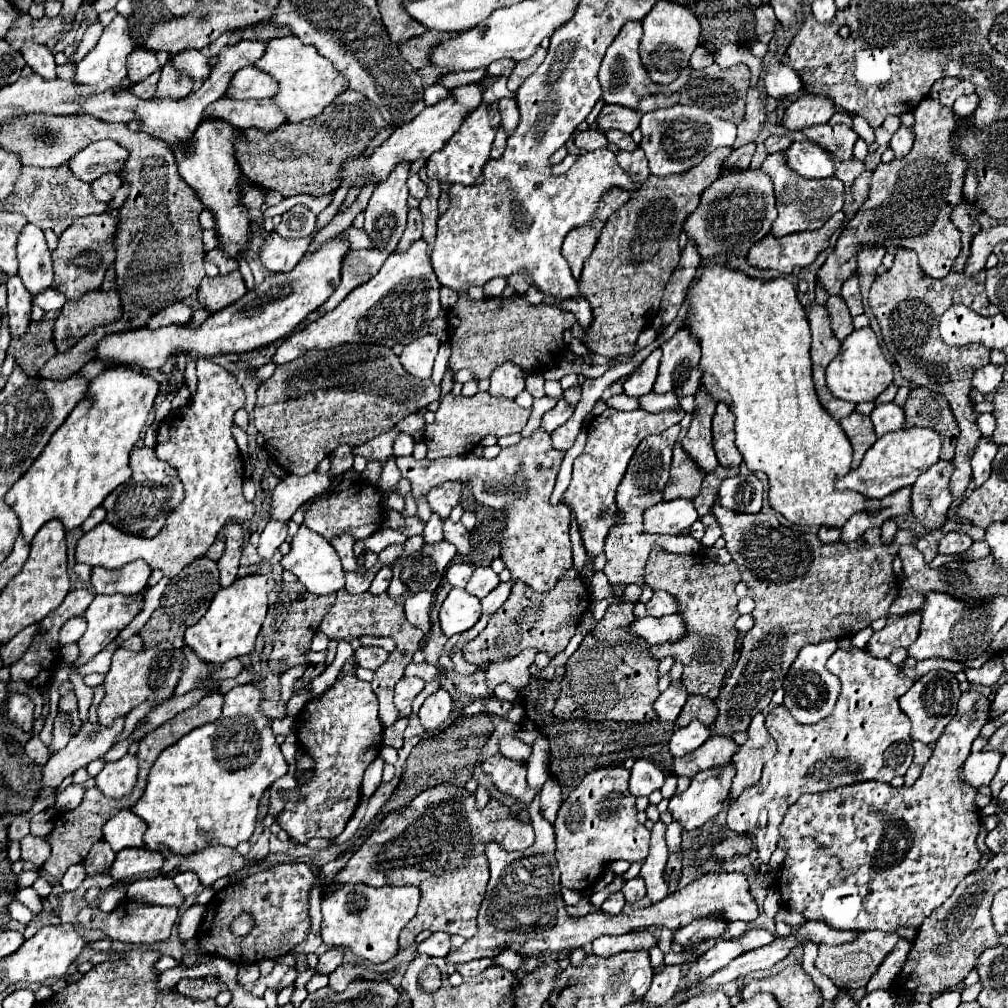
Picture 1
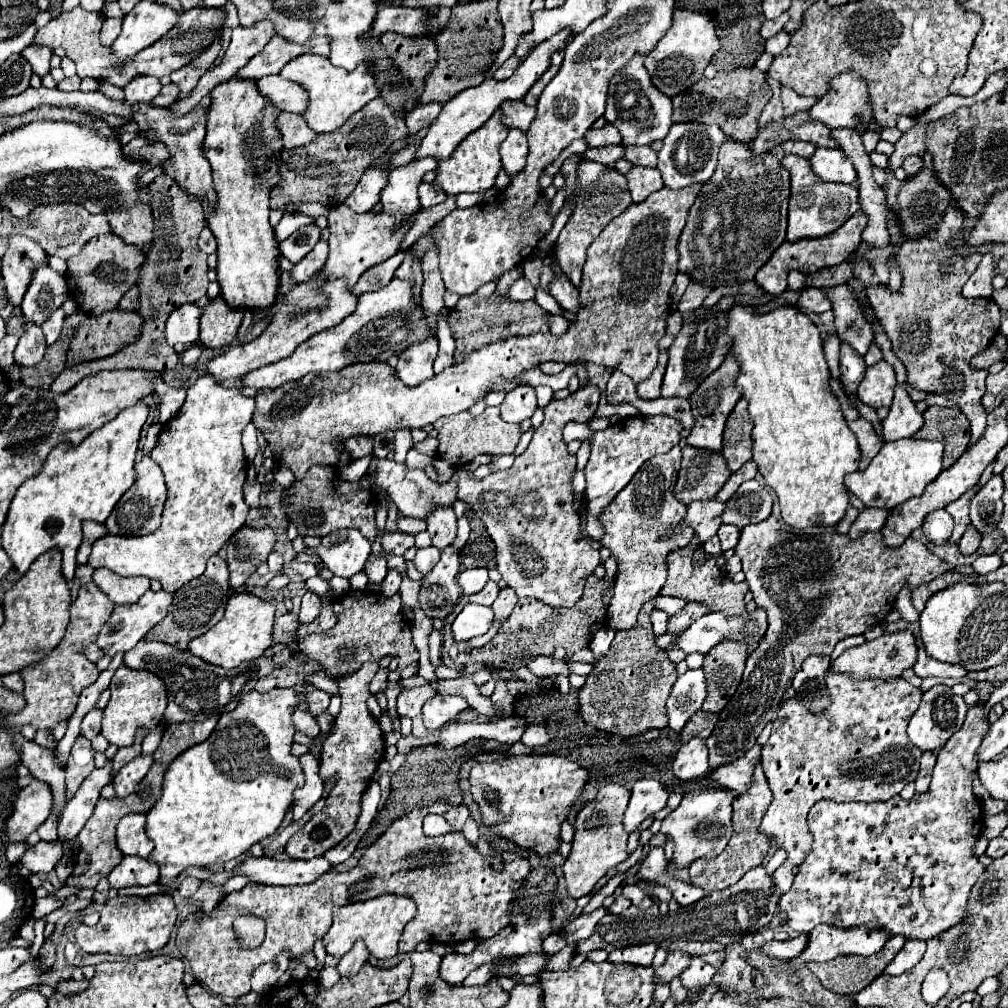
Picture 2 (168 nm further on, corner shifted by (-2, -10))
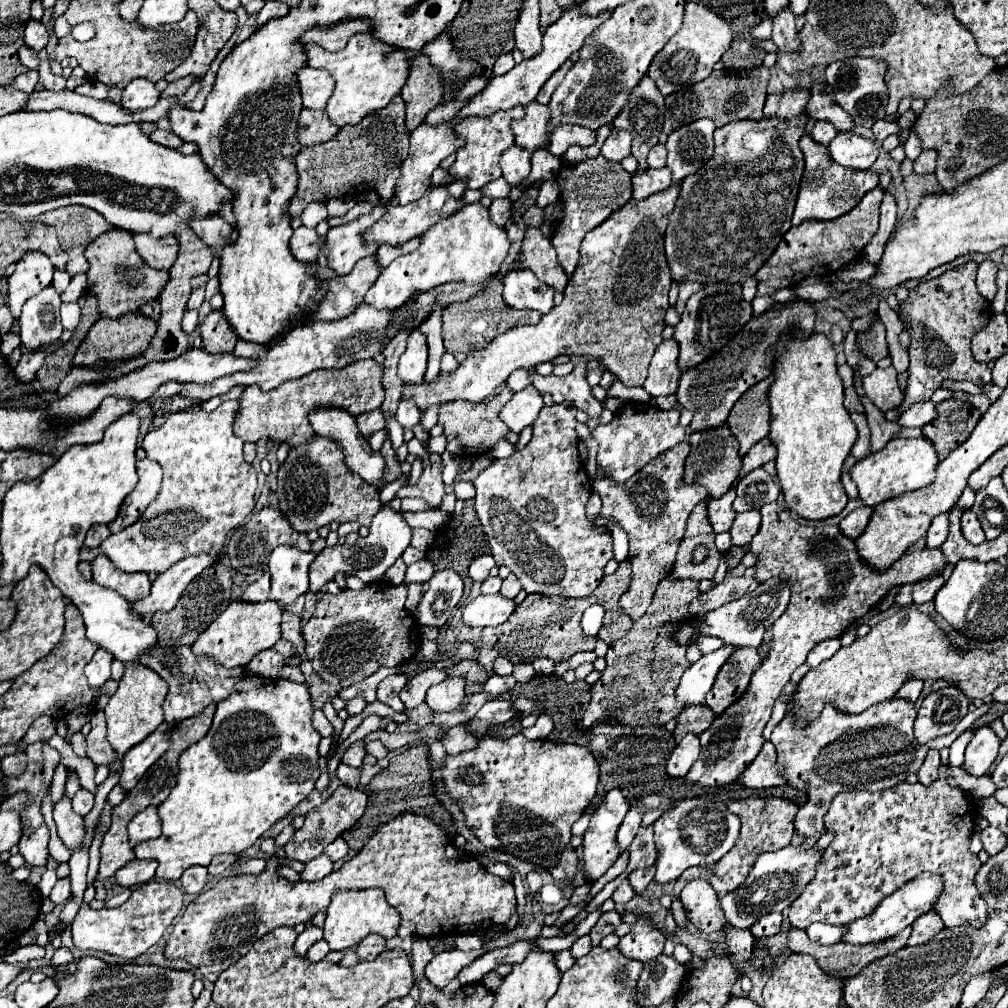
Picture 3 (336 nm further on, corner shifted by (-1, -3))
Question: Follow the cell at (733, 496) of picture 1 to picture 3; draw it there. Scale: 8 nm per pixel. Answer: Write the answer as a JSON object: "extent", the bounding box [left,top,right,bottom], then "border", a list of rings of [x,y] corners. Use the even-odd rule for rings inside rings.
{"extent":[734,470,780,512],"border":[[[752,470],[742,482],[736,486],[736,500],[734,500],[734,510],[736,512],[746,512],[746,510],[760,510],[762,504],[776,502],[780,494],[778,482],[764,470]]]}

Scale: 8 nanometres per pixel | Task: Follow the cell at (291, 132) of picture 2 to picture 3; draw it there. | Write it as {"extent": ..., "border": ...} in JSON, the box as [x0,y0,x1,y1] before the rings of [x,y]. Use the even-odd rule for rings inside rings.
{"extent":[298,110,338,146],"border":[[[302,110],[298,120],[298,140],[302,146],[314,146],[332,140],[338,134],[338,126],[326,116],[326,110]]]}

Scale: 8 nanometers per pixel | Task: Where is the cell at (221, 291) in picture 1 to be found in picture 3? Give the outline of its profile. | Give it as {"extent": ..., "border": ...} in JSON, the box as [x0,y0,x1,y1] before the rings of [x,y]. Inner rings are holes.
{"extent":[200,310,236,354],"border":[[[214,310],[200,324],[200,336],[204,342],[204,350],[210,354],[232,352],[236,344],[236,334],[228,328],[228,320],[222,310]]]}

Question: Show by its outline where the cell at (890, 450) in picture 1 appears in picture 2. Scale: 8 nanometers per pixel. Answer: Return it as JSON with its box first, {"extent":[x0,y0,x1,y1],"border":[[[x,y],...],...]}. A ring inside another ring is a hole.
{"extent":[845,439,943,511],"border":[[[901,439],[885,443],[865,471],[855,471],[845,477],[845,487],[853,495],[857,495],[865,503],[865,507],[879,507],[891,511],[893,507],[905,503],[907,499],[921,495],[923,489],[931,481],[935,481],[935,477],[943,471],[941,459],[943,459],[943,445],[939,441]]]}

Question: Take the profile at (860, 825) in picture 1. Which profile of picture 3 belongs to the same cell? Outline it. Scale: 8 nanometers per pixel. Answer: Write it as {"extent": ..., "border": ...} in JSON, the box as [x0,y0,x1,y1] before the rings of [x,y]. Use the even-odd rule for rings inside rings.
{"extent":[790,764,986,930],"border":[[[942,764],[940,778],[930,786],[898,782],[882,792],[856,790],[834,798],[824,824],[826,830],[836,832],[836,838],[824,850],[812,884],[790,906],[790,924],[794,928],[806,930],[812,922],[850,924],[874,912],[880,900],[926,870],[944,878],[946,890],[934,910],[940,912],[946,928],[978,928],[986,922],[986,902],[974,886],[980,860],[970,852],[976,810],[966,792],[948,784],[946,768]]]}

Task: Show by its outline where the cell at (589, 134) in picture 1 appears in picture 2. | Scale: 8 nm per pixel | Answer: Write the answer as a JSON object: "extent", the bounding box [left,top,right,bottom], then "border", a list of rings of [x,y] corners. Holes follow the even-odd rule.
{"extent":[583,145,623,167],"border":[[[609,145],[609,147],[593,147],[593,149],[587,149],[583,153],[585,159],[591,159],[591,161],[599,161],[599,163],[605,163],[609,167],[615,165],[617,159],[623,157],[623,145]]]}

